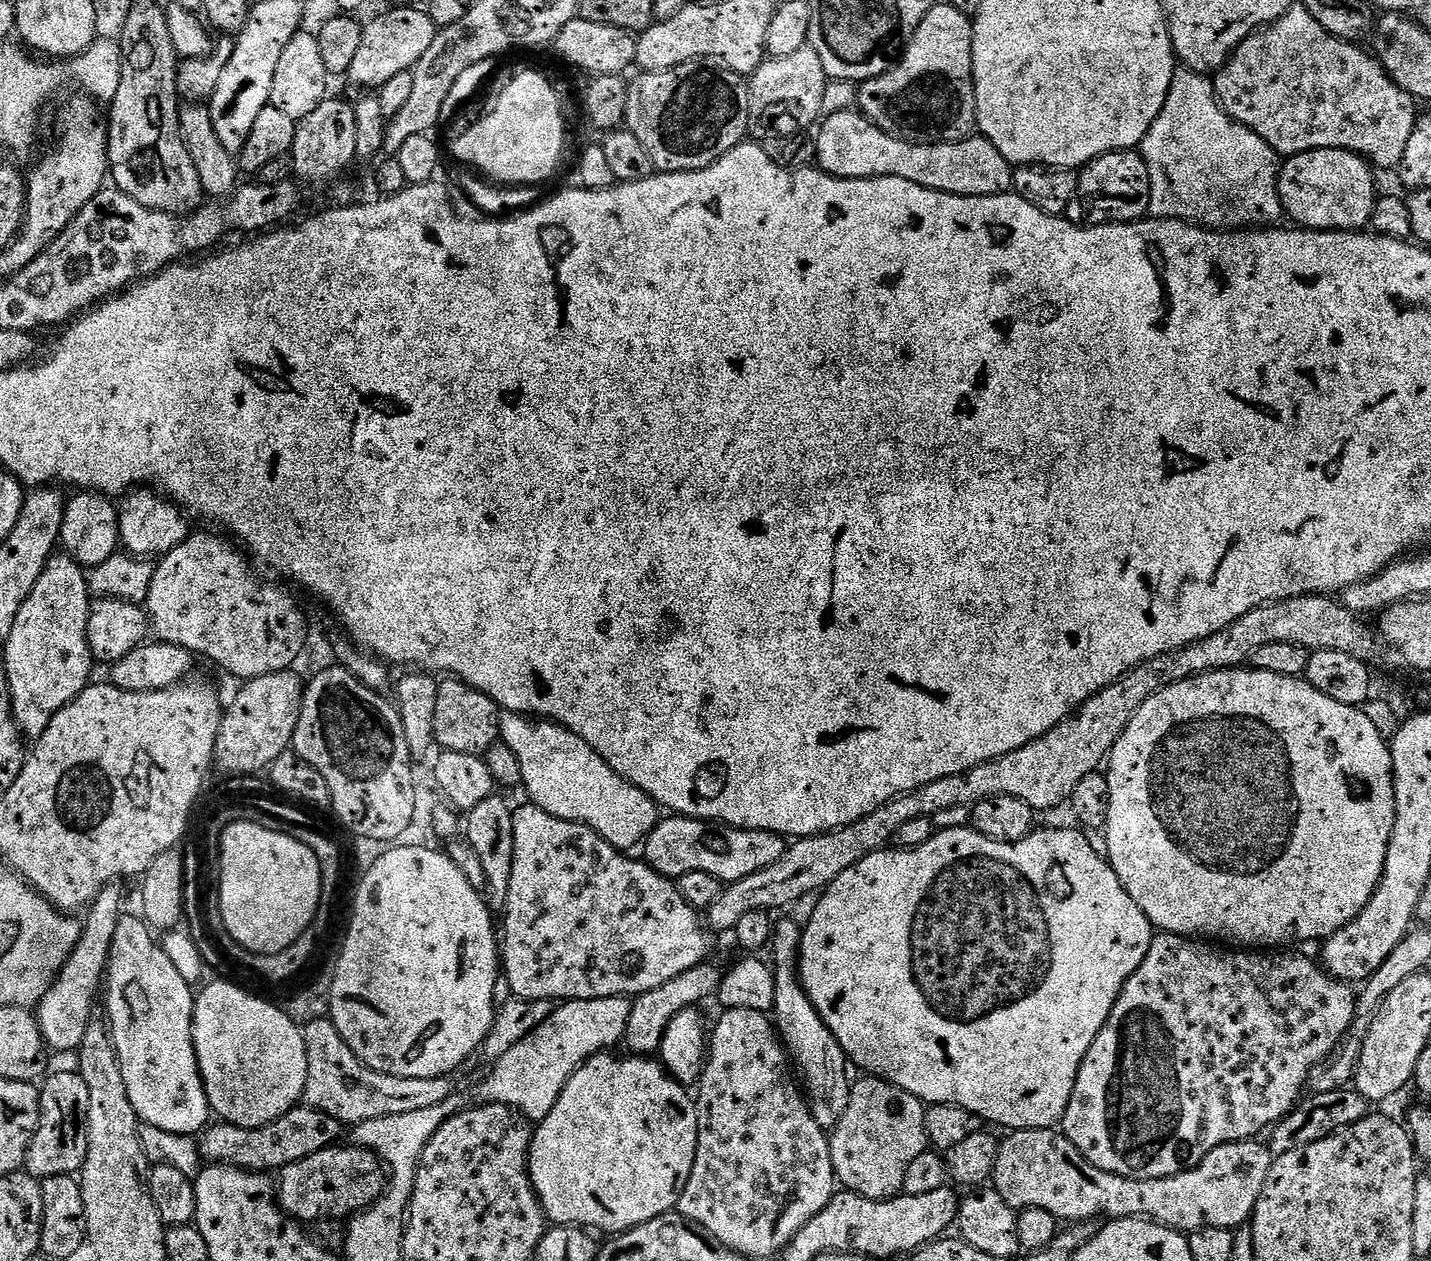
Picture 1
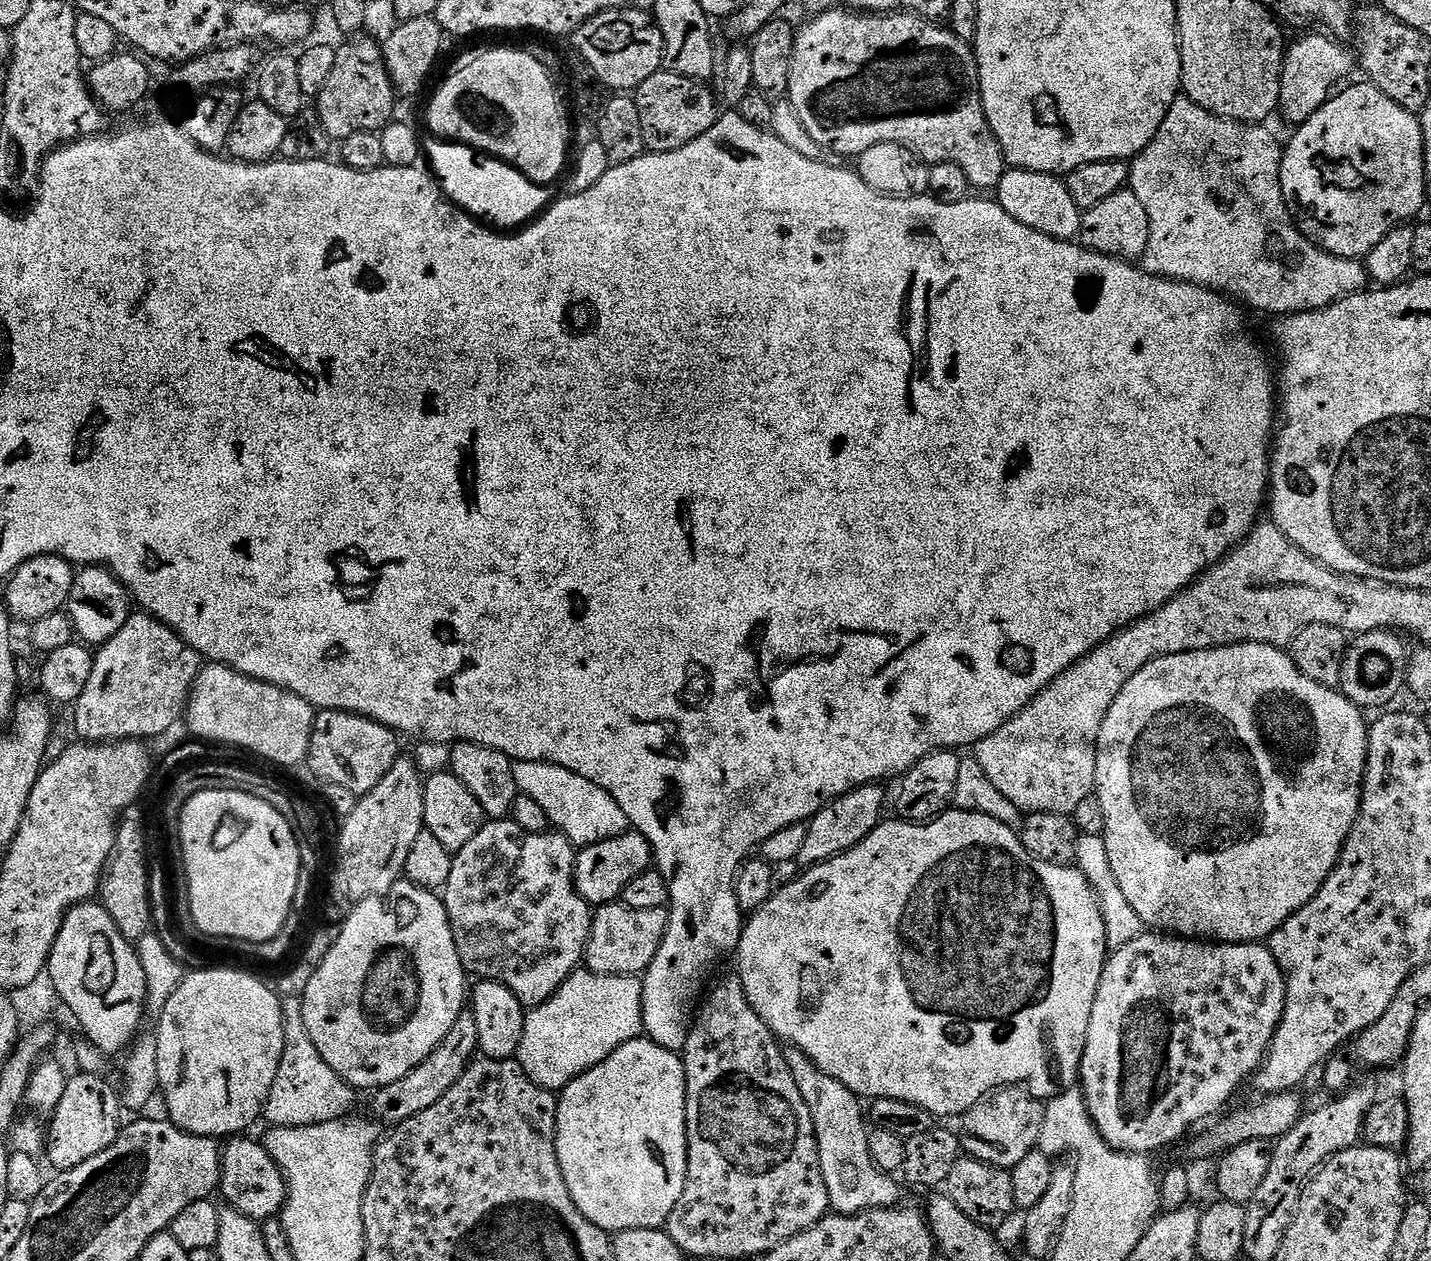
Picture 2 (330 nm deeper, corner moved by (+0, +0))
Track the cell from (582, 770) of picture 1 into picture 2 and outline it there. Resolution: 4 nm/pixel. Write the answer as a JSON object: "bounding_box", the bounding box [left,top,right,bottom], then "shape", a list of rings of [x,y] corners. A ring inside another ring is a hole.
{"bounding_box":[516,760,629,846],"shape":[[[522,760],[516,764],[516,781],[527,799],[538,802],[549,821],[576,846],[587,846],[614,839],[629,831],[624,807],[594,782],[557,764]]]}

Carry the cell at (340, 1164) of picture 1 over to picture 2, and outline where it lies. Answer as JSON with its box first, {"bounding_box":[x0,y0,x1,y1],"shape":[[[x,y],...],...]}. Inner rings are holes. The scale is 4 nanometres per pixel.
{"bounding_box":[220,1138,290,1222],"shape":[[[232,1138],[222,1152],[222,1177],[220,1188],[231,1207],[241,1216],[249,1216],[257,1222],[265,1222],[271,1216],[279,1217],[290,1195],[286,1175],[276,1165],[276,1160],[265,1150],[259,1139]]]}

